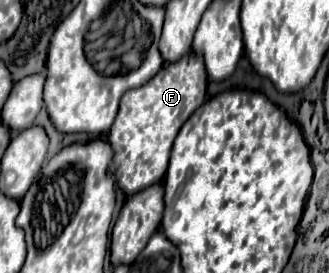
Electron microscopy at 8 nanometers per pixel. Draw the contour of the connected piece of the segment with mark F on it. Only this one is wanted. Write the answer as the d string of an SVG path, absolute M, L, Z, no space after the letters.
M188 52L174 64L164 62L154 78L122 96L116 120L108 132L108 142L114 148L112 170L116 182L128 196L150 184L162 182L178 128L206 100L208 76L202 60L200 54Z

